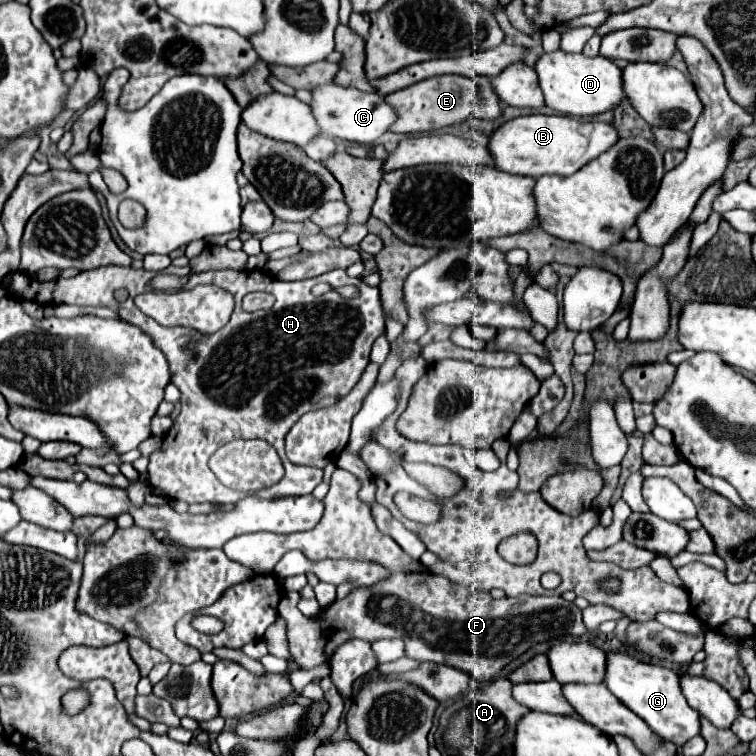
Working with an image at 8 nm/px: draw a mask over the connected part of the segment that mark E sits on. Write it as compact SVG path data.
M440 75L440 77L414 83L396 93L390 93L384 97L384 101L388 101L388 105L396 109L396 121L392 123L392 131L424 133L424 131L434 131L434 129L442 129L442 127L466 121L468 117L496 119L500 117L502 109L500 109L498 97L494 95L488 83L490 83L488 77L478 77L474 81L470 77L460 77L460 75Z

